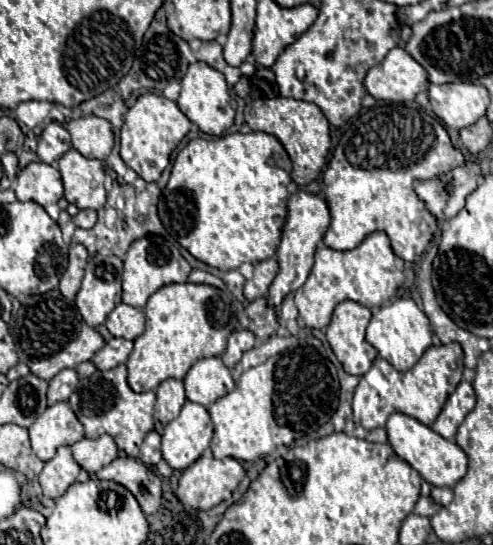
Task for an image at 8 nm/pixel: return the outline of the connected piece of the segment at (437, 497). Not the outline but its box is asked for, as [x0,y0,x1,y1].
[432,488,452,506]

